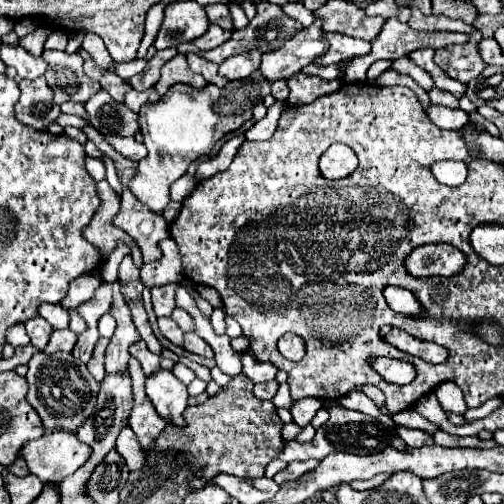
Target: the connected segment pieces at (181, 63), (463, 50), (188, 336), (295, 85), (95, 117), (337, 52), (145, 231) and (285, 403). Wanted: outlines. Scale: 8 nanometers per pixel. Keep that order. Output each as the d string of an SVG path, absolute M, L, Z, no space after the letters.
M178 53L174 59L170 59L164 67L162 67L162 77L156 83L156 91L158 95L164 95L172 85L176 83L188 83L196 89L202 89L206 85L206 79L202 75L196 75L194 71L190 71L186 57L182 53Z
M472 33L468 43L452 45L448 49L440 49L436 53L436 63L452 79L458 79L462 83L468 83L470 79L476 79L484 69L484 61L478 53L480 39L482 39L480 33Z
M184 333L184 347L192 353L198 353L198 355L204 355L204 357L214 357L214 351L212 347L202 339L198 337L196 333Z
M296 73L294 77L288 79L290 95L288 95L288 105L304 105L312 103L314 99L328 95L332 91L338 91L342 85L340 79L336 81L324 81L320 77L310 77L304 73Z
M106 91L96 93L86 103L88 121L94 129L98 129L104 137L118 135L118 137L134 137L140 129L138 115L128 111L124 103L114 101Z
M326 33L326 39L330 43L326 55L316 59L316 65L330 65L330 63L342 63L360 55L366 55L370 51L370 43L362 39L354 39L340 33Z
M128 168L123 171L121 184L124 185L122 191L122 205L120 211L116 213L114 225L126 231L140 247L142 259L146 263L160 259L160 247L158 241L168 237L168 223L162 215L156 215L154 211L148 211L144 203L140 203L132 191L128 189L128 181L136 174L135 168Z
M287 382L283 383L283 386L279 387L277 394L271 400L276 408L287 408L289 409L293 403L290 397L289 385Z

